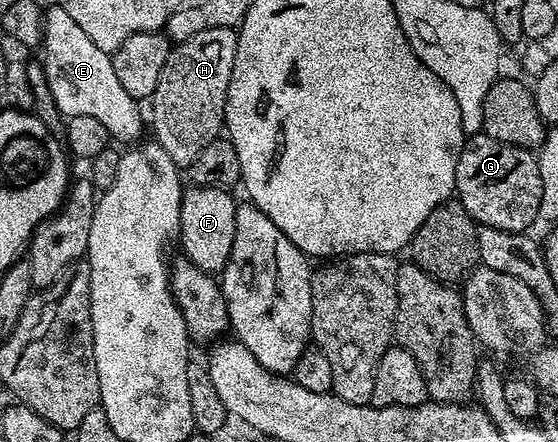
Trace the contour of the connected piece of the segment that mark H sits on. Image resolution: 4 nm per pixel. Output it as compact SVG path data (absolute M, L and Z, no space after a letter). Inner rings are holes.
M234 27L205 29L205 33L189 37L189 41L174 44L165 61L165 69L161 69L161 77L157 77L157 89L149 100L149 127L155 130L154 142L169 153L180 169L190 167L201 149L220 138L224 130L225 101L238 40Z

